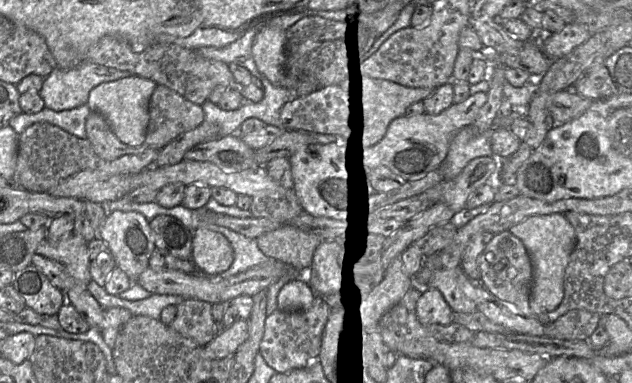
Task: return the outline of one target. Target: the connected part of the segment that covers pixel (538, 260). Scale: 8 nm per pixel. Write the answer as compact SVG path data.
M551 214L526 218L508 231L523 242L532 262L530 308L536 315L547 315L560 305L564 297L564 274L576 244L575 230L564 214Z

